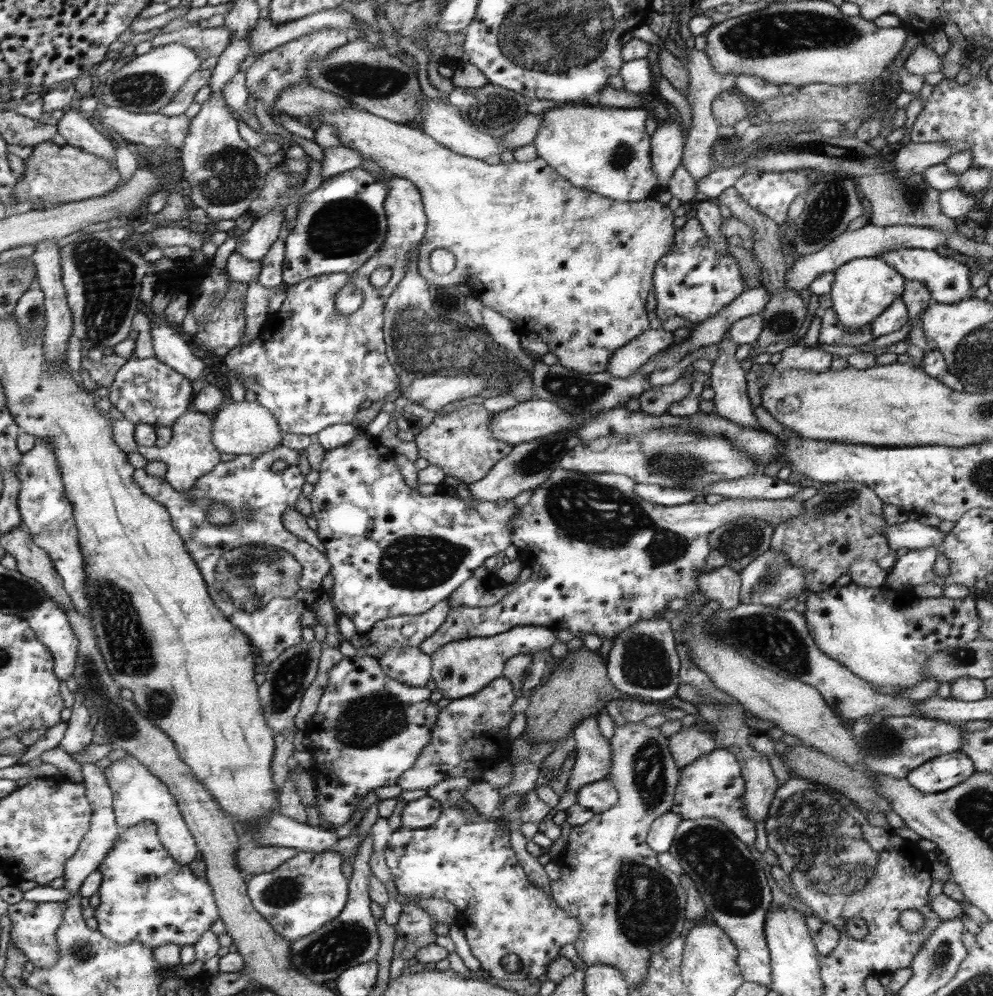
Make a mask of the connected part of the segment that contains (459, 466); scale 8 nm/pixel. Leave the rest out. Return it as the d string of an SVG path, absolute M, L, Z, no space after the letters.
M468 404L452 411L451 413L441 416L435 415L432 422L417 435L414 435L414 442L418 447L418 456L426 458L429 464L442 469L447 476L456 476L462 482L470 484L479 482L490 472L490 469L505 456L510 454L513 446L506 441L497 439L490 428L493 412L488 411L483 404Z

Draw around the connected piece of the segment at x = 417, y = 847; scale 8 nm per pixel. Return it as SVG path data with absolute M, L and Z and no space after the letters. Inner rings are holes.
M459 776L458 778L450 778L443 780L433 786L432 788L426 789L427 795L431 796L434 800L442 804L442 814L438 820L428 828L423 829L411 829L407 826L402 825L396 829L389 838L387 842L384 856L388 868L390 868L394 884L396 885L396 900L401 902L405 900L407 896L420 896L421 898L441 898L442 900L449 900L456 910L458 910L458 918L456 919L456 925L458 928L462 928L462 932L465 932L465 937L471 948L472 954L480 960L481 969L484 972L488 972L492 979L497 980L524 980L526 978L537 978L539 980L544 979L548 965L559 956L560 948L565 944L574 944L577 941L579 932L581 931L580 921L570 913L567 913L563 908L560 908L556 901L549 895L546 894L541 888L538 888L538 885L535 885L525 873L523 866L520 864L520 861L517 857L517 852L514 850L512 843L509 839L509 828L499 829L499 822L495 820L497 817L494 816L486 817L478 813L475 818L466 818L464 810L458 806L459 802L464 801L464 793L466 792L468 786L470 786L472 780L466 778L465 776ZM508 954L516 954L520 958L521 966L515 972L509 972L502 965L502 958L508 956Z

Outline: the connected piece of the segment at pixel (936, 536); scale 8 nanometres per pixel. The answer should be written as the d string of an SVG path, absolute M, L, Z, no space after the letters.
M910 518L895 525L888 524L884 534L892 552L901 548L907 548L909 551L940 548L942 542L946 540L946 533L940 532L937 527L924 525Z

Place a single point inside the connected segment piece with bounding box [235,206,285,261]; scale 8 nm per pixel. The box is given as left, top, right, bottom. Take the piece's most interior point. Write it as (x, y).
(253, 244)

